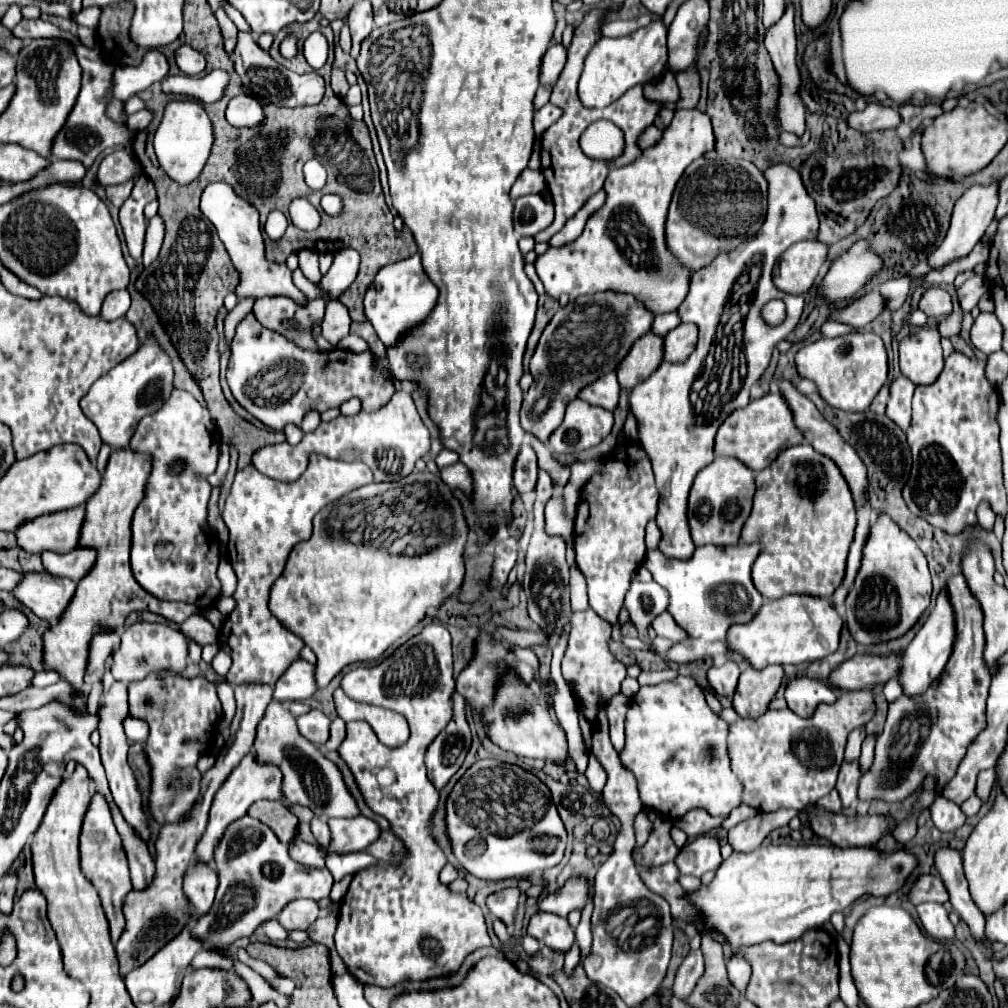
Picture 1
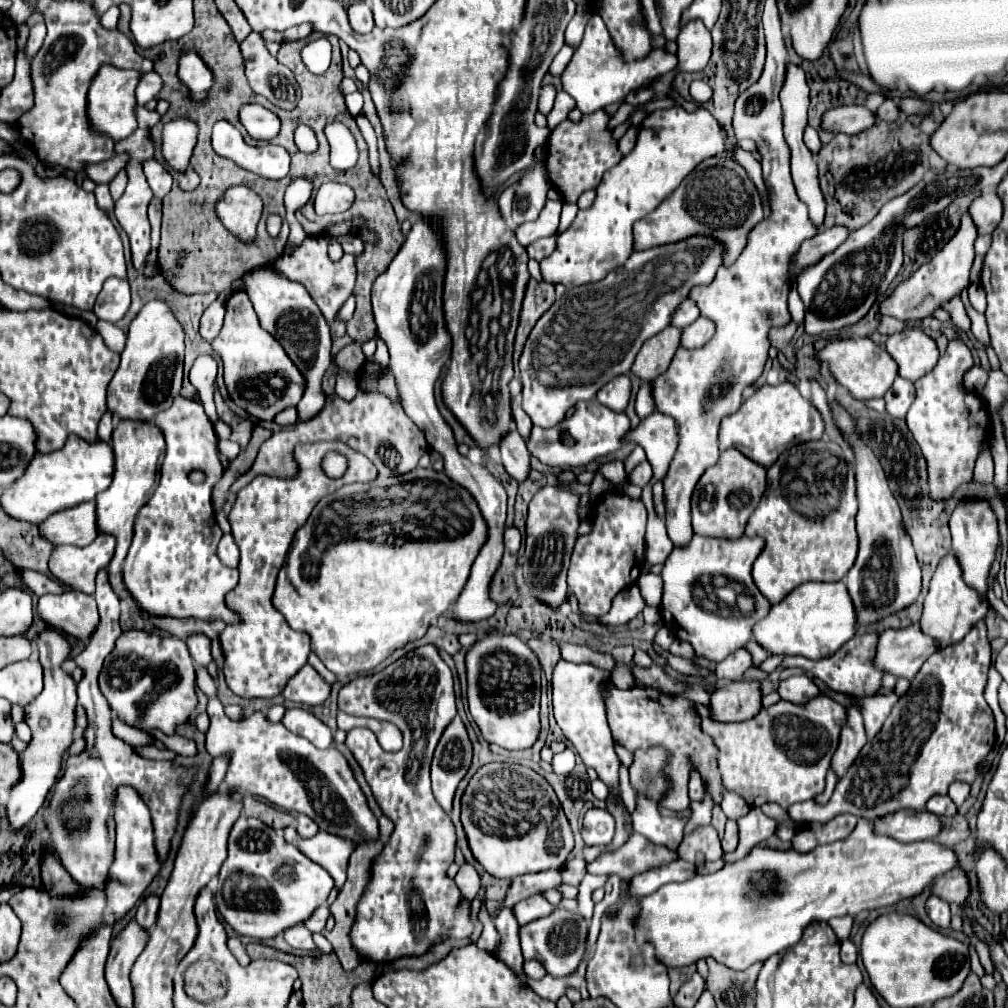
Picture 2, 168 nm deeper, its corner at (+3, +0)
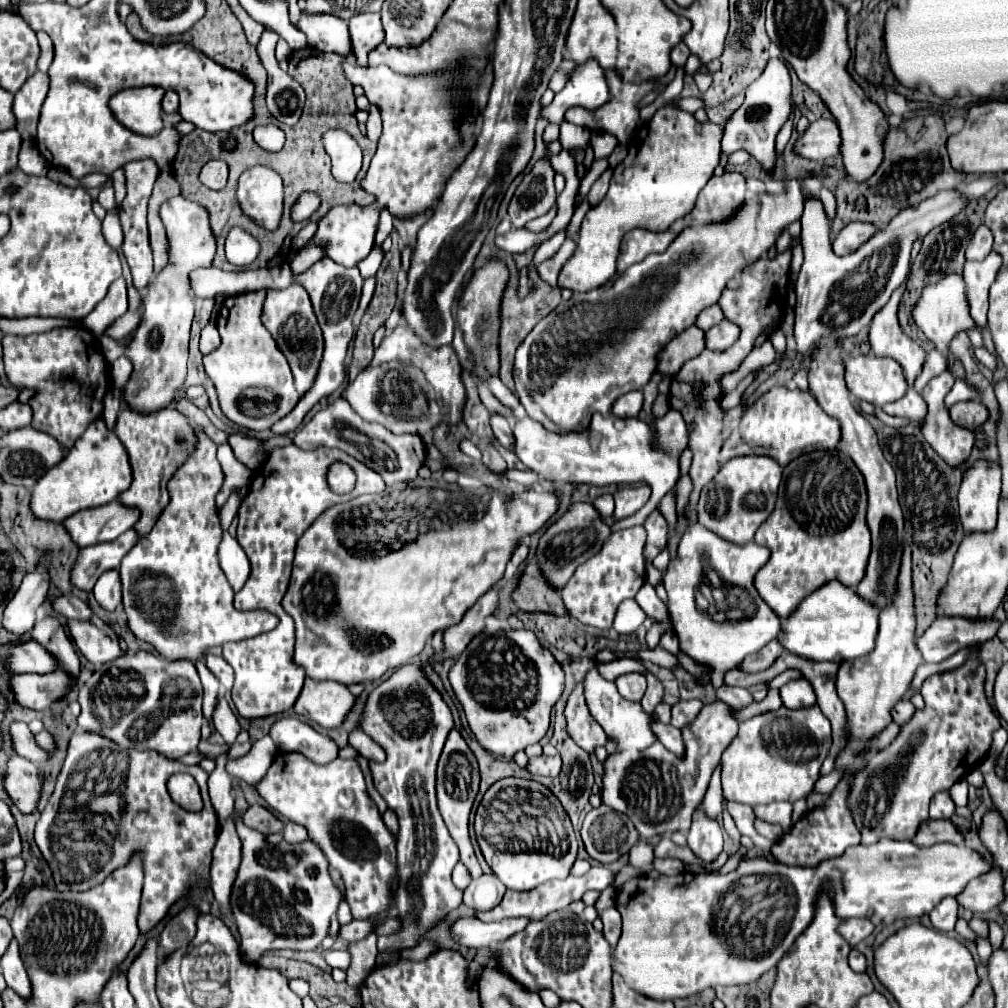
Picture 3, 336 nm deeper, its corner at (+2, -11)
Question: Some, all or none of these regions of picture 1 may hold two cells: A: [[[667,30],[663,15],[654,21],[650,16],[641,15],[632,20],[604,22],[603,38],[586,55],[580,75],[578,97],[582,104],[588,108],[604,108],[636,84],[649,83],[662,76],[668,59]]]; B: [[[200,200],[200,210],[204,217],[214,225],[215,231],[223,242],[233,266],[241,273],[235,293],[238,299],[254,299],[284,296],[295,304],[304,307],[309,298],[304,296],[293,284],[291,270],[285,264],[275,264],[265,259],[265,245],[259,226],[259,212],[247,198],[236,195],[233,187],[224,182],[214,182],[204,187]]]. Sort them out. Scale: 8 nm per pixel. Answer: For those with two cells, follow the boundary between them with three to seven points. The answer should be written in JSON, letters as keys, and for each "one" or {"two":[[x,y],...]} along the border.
{"A":{"two":[[651,21],[632,30],[627,35],[603,37]]},"B":"one"}

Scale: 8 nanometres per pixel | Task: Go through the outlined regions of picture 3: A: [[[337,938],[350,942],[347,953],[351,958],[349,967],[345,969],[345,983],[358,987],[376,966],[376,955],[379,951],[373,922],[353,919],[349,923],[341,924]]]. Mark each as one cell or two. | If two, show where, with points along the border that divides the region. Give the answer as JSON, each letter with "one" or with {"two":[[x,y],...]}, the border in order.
{"A":{"two":[[373,928],[364,938],[350,942]]}}

